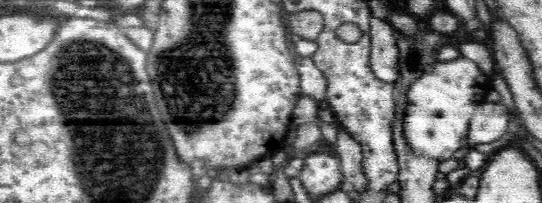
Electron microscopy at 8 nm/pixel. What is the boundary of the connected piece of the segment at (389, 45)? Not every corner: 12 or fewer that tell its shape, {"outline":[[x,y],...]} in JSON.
{"outline":[[372,17],[370,67],[385,83],[400,80],[393,25]]}

